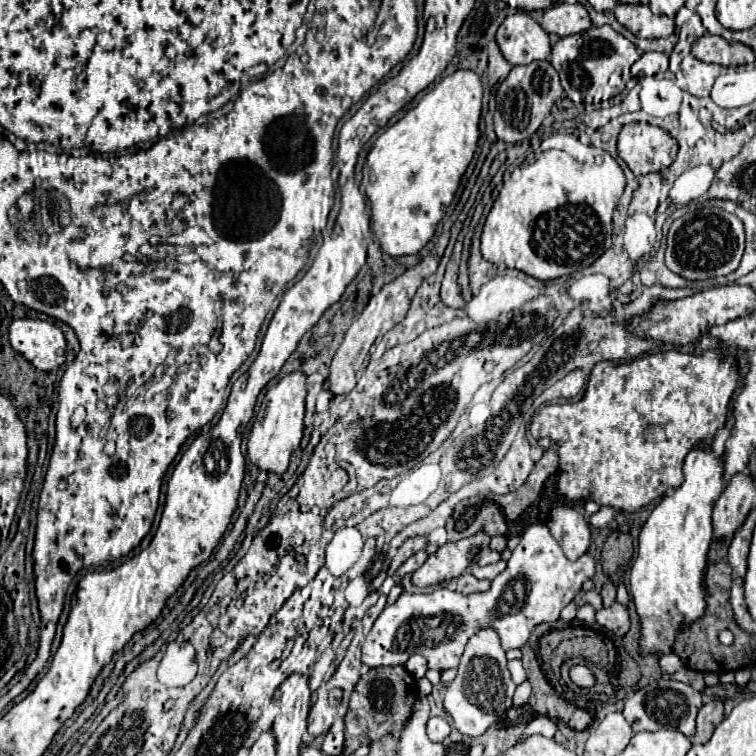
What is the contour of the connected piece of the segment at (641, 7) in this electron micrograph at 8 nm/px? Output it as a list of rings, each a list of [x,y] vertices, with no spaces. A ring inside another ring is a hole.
[[[618,4],[614,16],[640,38],[668,38],[674,32],[674,20],[652,14],[646,4]]]

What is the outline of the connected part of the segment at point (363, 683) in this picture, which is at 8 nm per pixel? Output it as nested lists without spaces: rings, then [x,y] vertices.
[[[404,666],[366,670],[360,676],[360,682],[356,684],[352,698],[350,698],[350,708],[344,720],[346,722],[346,742],[344,742],[342,754],[350,754],[364,742],[374,742],[382,738],[384,734],[402,730],[406,720],[410,718],[416,694],[418,694],[416,680],[410,676],[410,672]]]

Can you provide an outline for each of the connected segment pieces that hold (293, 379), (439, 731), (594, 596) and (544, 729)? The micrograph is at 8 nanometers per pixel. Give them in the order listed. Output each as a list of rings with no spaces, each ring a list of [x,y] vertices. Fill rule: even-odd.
[[[302,370],[286,374],[276,386],[272,386],[266,392],[248,438],[248,456],[260,470],[276,474],[286,472],[290,456],[300,446],[302,440],[304,402],[306,402],[306,374]]]
[[[430,718],[430,722],[428,722],[428,734],[430,734],[430,738],[434,742],[442,742],[448,736],[448,732],[450,732],[450,726],[446,724],[446,720],[442,720],[442,718]]]
[[[596,590],[581,591],[574,598],[574,603],[577,607],[584,604],[592,604],[594,610],[600,610],[602,608],[602,596],[596,592]]]
[[[538,716],[538,718],[534,718],[534,720],[526,726],[526,730],[524,730],[524,734],[520,736],[520,740],[526,738],[526,736],[530,736],[530,734],[542,734],[542,736],[546,736],[546,738],[554,738],[556,730],[558,730],[558,726],[556,726],[554,720],[546,718],[546,716]]]

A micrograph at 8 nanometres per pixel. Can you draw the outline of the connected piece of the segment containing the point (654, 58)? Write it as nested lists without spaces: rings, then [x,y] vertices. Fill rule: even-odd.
[[[644,52],[640,60],[632,64],[632,76],[638,80],[666,70],[668,70],[668,54],[664,52]]]

